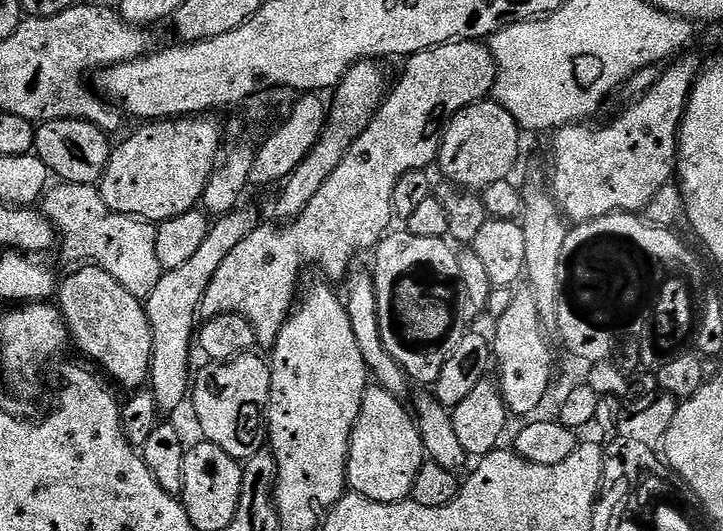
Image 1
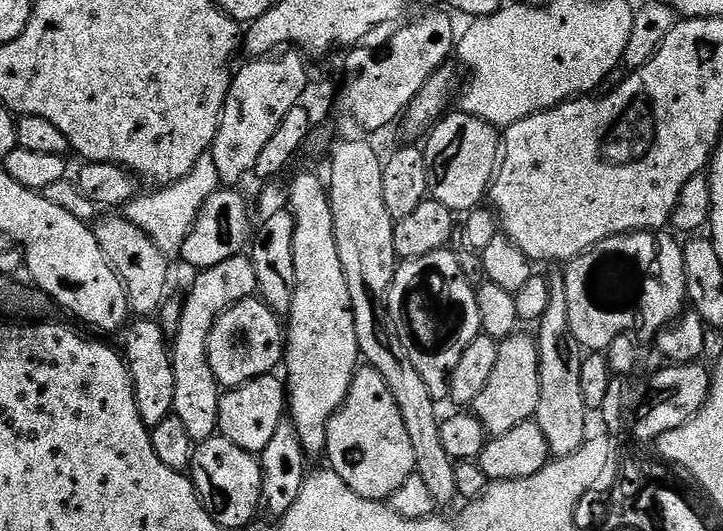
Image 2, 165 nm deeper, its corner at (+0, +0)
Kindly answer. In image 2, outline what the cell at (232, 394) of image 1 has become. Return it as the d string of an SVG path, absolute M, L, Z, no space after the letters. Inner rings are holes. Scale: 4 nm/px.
M276 374L260 376L257 380L246 382L241 388L227 389L214 408L219 435L234 442L234 446L242 446L242 450L259 454L270 443L274 430L278 430L278 422L286 416L286 384L278 377Z

